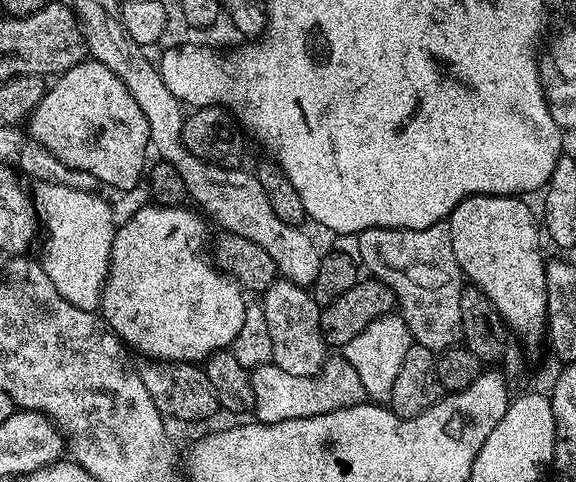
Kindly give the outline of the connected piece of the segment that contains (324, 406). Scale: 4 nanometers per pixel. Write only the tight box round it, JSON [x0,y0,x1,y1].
[251,358,365,424]

